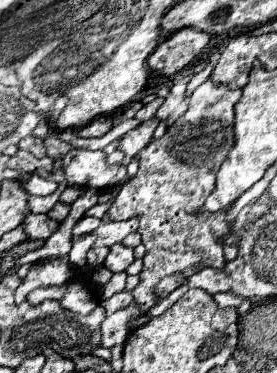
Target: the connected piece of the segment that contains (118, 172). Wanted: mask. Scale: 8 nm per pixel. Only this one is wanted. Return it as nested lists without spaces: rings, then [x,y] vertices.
[[[72,150],[62,158],[68,184],[112,188],[126,180],[126,168],[108,164],[102,150]]]

